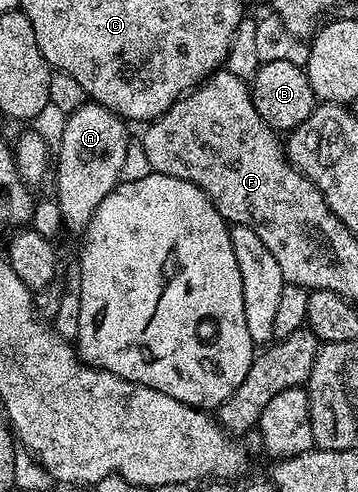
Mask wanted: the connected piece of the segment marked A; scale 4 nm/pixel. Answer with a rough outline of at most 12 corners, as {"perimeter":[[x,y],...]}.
{"perimeter":[[88,101],[57,142],[55,200],[82,232],[121,180],[128,124]]}

